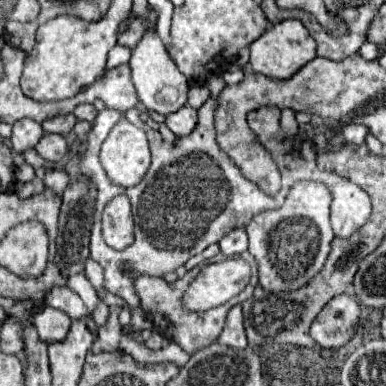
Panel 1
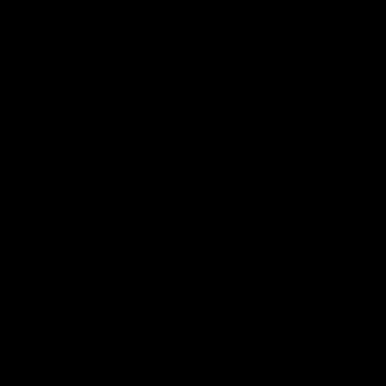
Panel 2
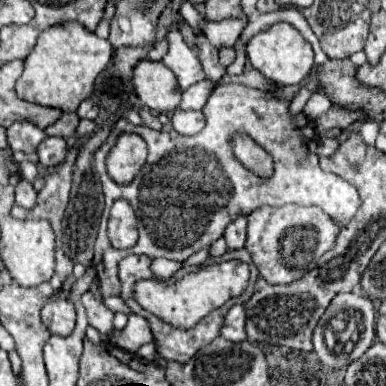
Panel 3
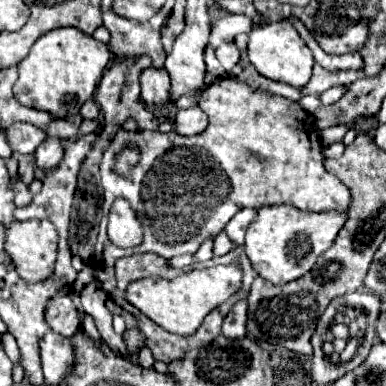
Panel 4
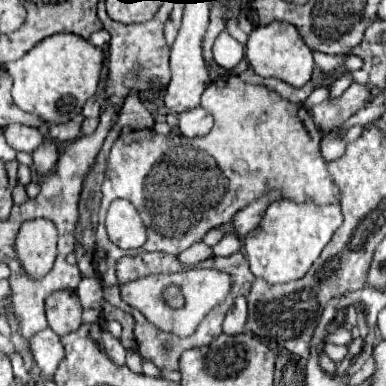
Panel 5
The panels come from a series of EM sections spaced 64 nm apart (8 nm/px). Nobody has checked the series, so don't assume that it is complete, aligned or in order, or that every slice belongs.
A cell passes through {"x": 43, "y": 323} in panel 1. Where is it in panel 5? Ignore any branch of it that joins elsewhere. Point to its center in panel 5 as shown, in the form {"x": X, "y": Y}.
{"x": 64, "y": 308}

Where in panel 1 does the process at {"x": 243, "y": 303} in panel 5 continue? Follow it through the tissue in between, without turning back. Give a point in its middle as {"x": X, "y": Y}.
{"x": 233, "y": 334}

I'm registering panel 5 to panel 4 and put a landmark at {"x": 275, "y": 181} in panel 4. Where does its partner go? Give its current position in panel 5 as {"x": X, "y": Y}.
{"x": 275, "y": 181}

